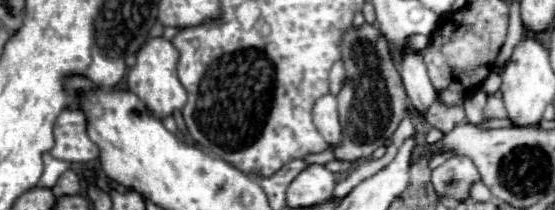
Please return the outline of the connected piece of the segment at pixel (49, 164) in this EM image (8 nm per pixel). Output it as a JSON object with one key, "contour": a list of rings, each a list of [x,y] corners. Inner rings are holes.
{"contour":[[[48,152],[44,154],[44,172],[42,172],[42,178],[40,178],[40,186],[44,186],[44,188],[52,188],[54,184],[56,184],[56,180],[60,178],[60,174],[64,172],[64,170],[68,170],[70,168],[70,164],[68,162],[64,162],[64,160],[56,160],[56,158],[52,158]]]}

